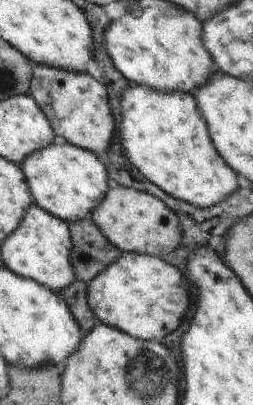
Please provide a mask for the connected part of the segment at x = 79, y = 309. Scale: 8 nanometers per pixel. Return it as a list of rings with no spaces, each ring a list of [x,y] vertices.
[[[76,281],[68,288],[65,288],[65,291],[61,292],[61,298],[69,306],[69,311],[75,318],[81,331],[89,334],[98,321],[88,306],[86,293],[87,284],[82,281]]]

